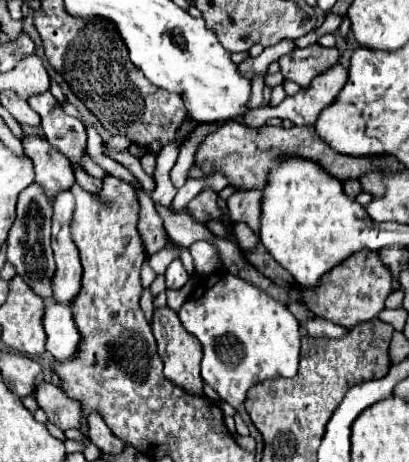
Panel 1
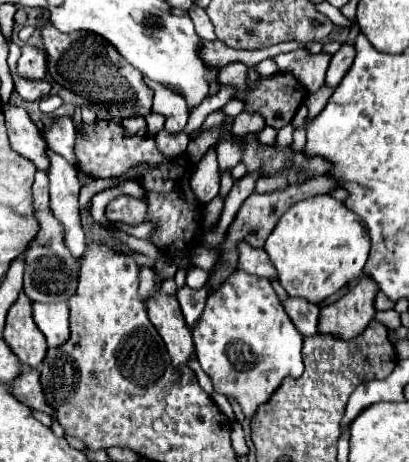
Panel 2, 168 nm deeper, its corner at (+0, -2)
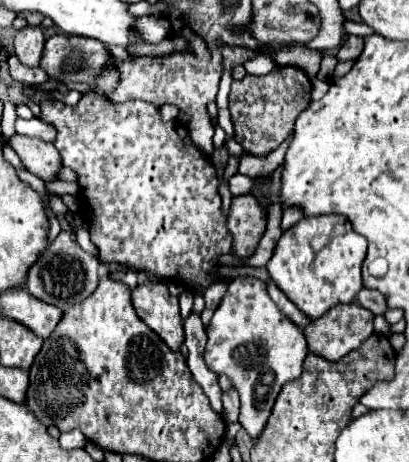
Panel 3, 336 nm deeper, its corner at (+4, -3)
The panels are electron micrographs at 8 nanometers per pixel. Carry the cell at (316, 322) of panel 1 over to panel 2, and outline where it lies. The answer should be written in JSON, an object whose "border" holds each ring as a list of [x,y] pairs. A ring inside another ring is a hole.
{"border":[[[288,297],[282,305],[284,305],[288,317],[292,319],[292,323],[296,325],[296,329],[304,337],[318,333],[318,315],[320,315],[320,309],[314,303],[306,301],[306,299],[300,299],[300,297],[298,299]]]}

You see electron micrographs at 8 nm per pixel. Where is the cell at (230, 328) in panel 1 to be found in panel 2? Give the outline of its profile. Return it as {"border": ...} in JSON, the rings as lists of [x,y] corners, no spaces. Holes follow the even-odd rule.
{"border":[[[236,271],[234,275],[230,275],[226,283],[220,283],[220,287],[216,287],[208,295],[206,311],[202,311],[202,319],[198,319],[198,327],[192,327],[192,337],[196,345],[196,359],[200,361],[204,373],[212,379],[214,389],[226,397],[236,399],[236,403],[242,407],[246,417],[252,417],[258,405],[268,401],[268,397],[282,383],[284,377],[300,377],[304,371],[302,353],[300,353],[302,335],[286,315],[270,281],[256,275],[248,275],[244,271]]]}

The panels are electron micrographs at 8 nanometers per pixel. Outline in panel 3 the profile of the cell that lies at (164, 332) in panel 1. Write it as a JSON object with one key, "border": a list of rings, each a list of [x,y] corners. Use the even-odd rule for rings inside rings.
{"border":[[[142,282],[132,290],[132,306],[138,318],[144,320],[170,348],[180,350],[184,344],[182,318],[178,300],[168,292],[164,282]]]}

